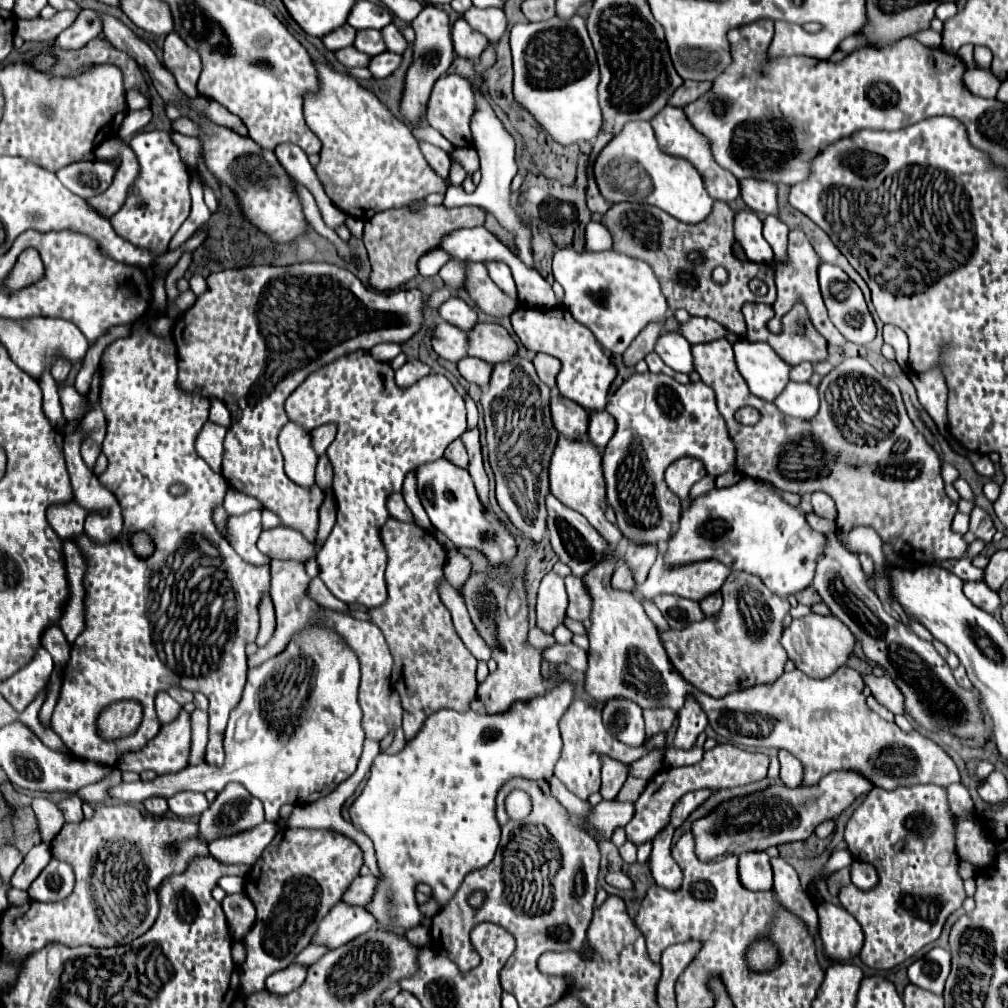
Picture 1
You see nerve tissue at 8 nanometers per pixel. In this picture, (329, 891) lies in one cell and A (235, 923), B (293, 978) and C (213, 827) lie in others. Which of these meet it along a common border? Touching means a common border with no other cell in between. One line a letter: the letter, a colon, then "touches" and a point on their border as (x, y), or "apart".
A: touches (255, 911)
B: touches (276, 971)
C: apart

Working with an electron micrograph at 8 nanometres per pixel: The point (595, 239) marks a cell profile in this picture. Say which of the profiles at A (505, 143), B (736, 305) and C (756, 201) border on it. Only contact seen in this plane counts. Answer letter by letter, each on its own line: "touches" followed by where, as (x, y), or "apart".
A: apart
B: touches (609, 233)
C: apart

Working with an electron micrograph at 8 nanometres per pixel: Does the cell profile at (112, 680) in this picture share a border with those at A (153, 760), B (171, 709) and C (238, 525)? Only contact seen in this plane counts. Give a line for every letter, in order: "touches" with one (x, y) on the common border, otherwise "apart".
A: touches (141, 748)
B: touches (155, 708)
C: touches (241, 556)

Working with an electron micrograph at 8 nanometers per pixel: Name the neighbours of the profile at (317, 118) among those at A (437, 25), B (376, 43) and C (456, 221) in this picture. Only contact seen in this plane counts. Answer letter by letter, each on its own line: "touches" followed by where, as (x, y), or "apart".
A: touches (407, 122)
B: apart
C: touches (394, 208)

